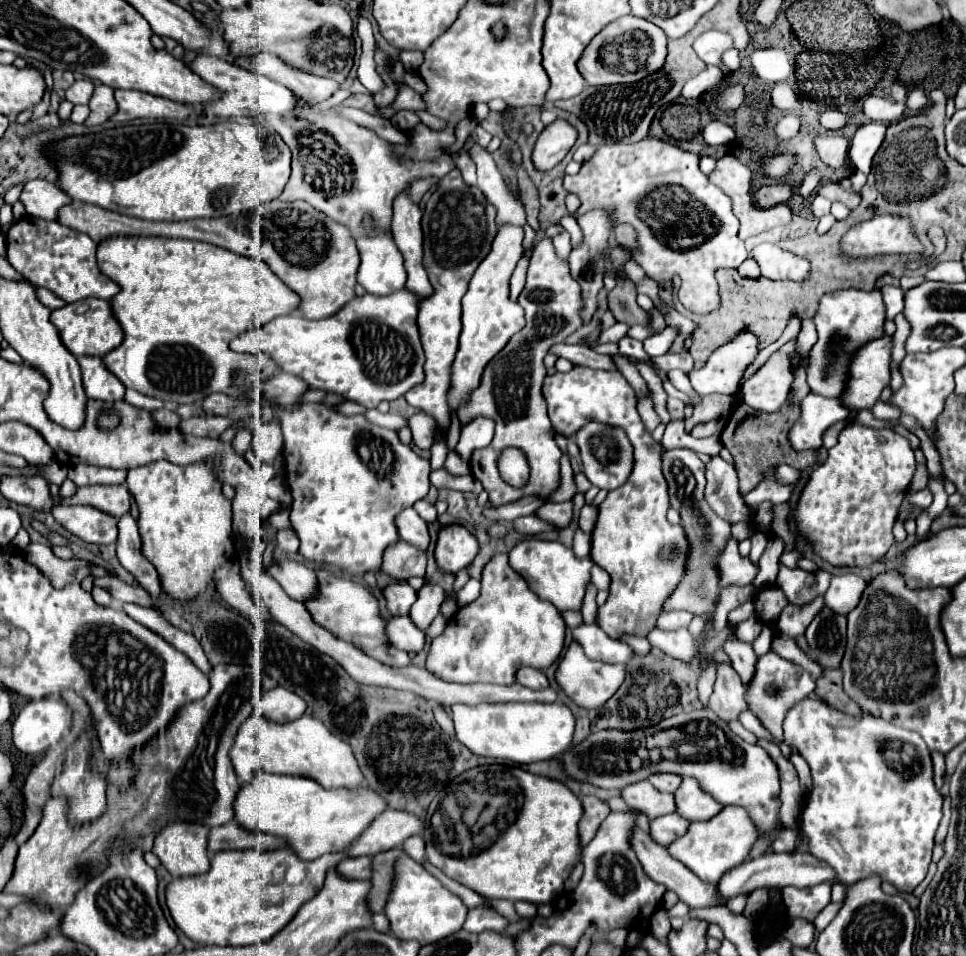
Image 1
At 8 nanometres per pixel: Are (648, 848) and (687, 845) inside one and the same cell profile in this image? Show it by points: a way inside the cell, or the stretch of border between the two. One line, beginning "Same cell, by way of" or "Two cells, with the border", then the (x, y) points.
Two cells, with the border (666, 847), (667, 852), (673, 858), (687, 866), (703, 882), (716, 885)

